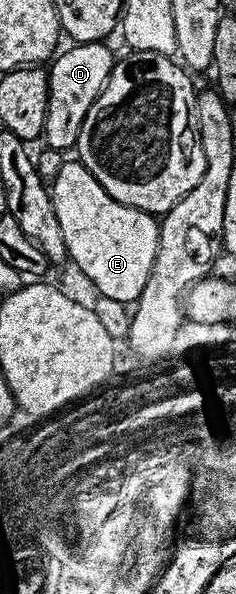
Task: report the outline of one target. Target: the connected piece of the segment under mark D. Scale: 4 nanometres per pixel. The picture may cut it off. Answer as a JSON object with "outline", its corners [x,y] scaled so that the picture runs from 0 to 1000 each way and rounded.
{"outline":[[[445,71],[314,72],[292,77],[309,81],[284,82],[275,89],[263,86],[203,109],[208,157],[182,224],[186,247],[292,253],[322,244],[335,219],[352,212],[352,199],[369,199],[369,185],[386,185],[403,165],[445,148],[445,140],[462,136],[462,126],[487,106],[487,93],[479,94],[475,84],[453,76],[458,72]]]}

